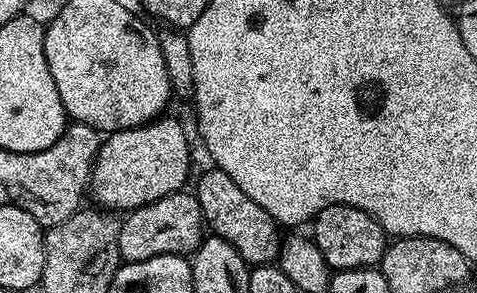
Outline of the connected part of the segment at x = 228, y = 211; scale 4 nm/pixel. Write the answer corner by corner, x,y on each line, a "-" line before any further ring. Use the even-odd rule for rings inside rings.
217,169
209,170
199,177
198,188
196,188
205,226
213,234
219,235
224,241
228,241
228,245
232,245
236,249
236,253
240,253
240,257
248,265
273,264
277,260
280,246
279,224
274,222
274,218
263,207
256,205
256,201
249,198
248,193
244,193
244,189
240,189
240,185
236,185
236,181
232,181
232,177
228,177
228,173

